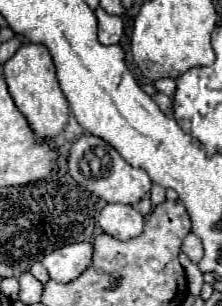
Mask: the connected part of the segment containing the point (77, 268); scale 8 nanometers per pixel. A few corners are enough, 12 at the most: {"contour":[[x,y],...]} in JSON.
{"contour":[[77,242],[47,254],[51,280],[71,282],[91,264],[93,246]]}

